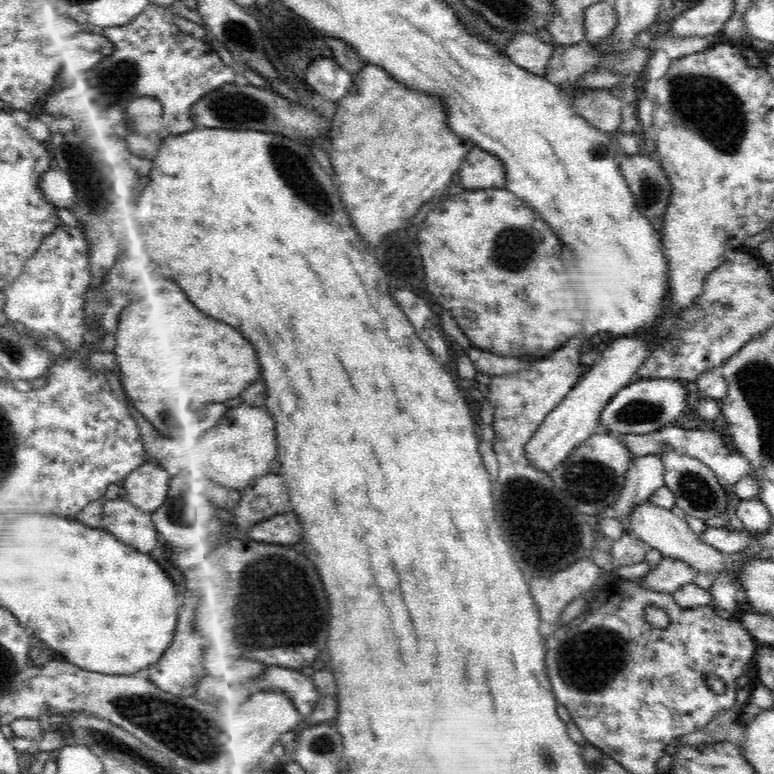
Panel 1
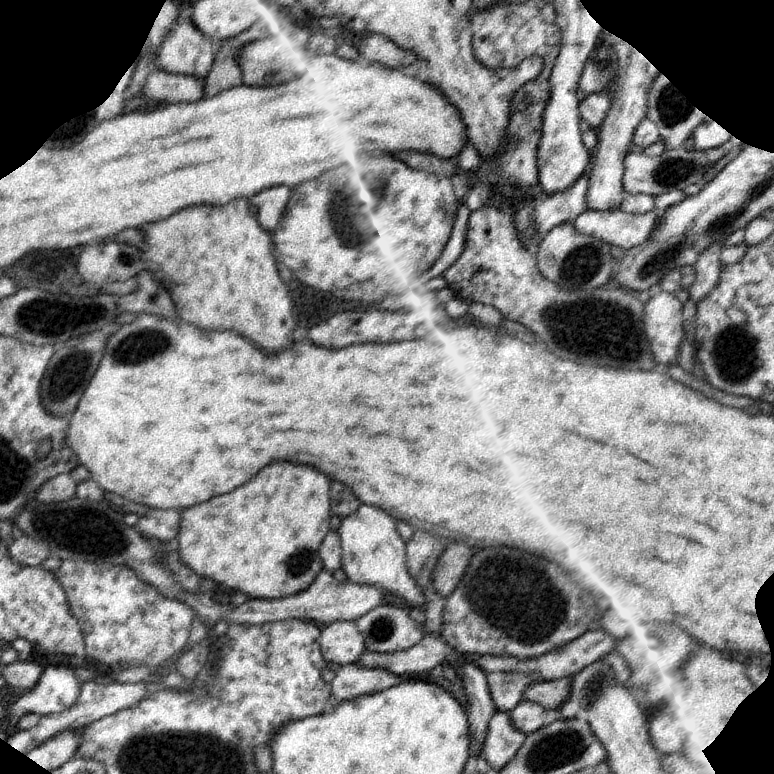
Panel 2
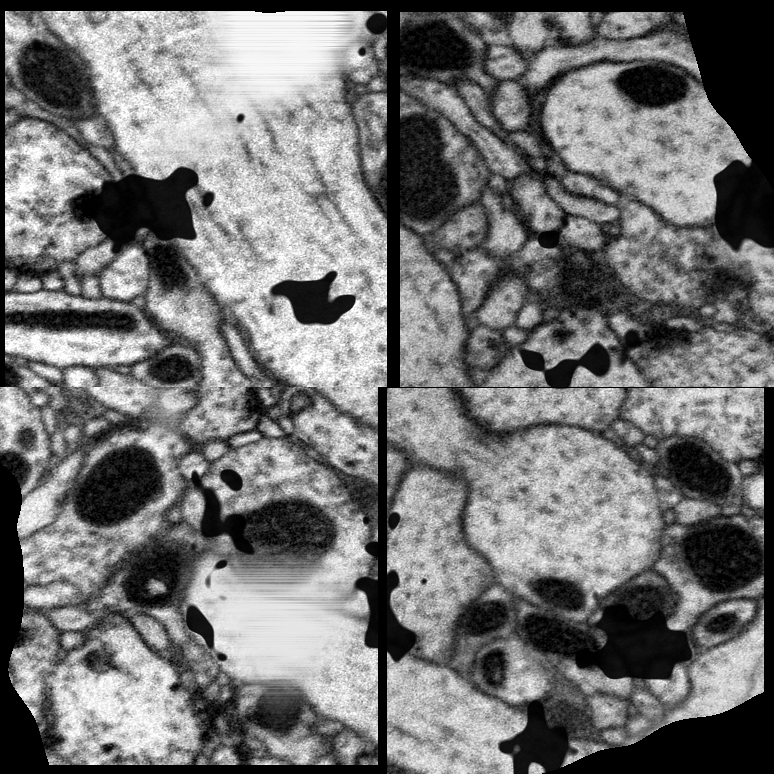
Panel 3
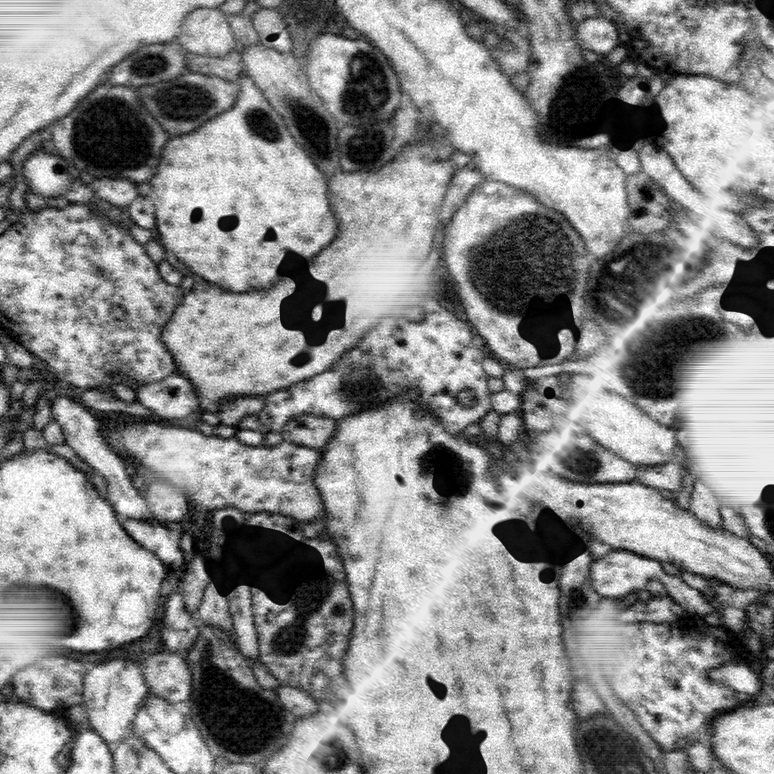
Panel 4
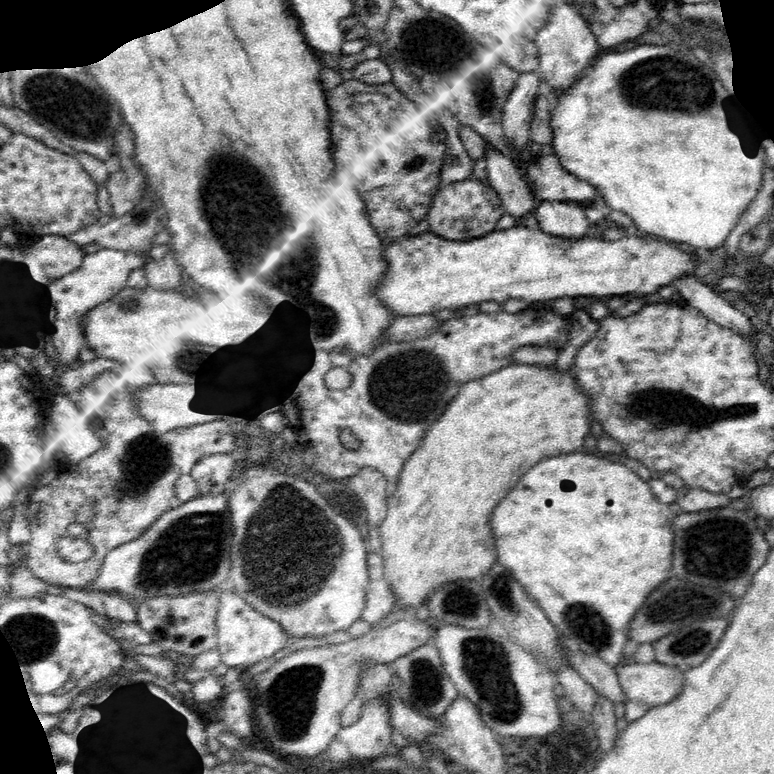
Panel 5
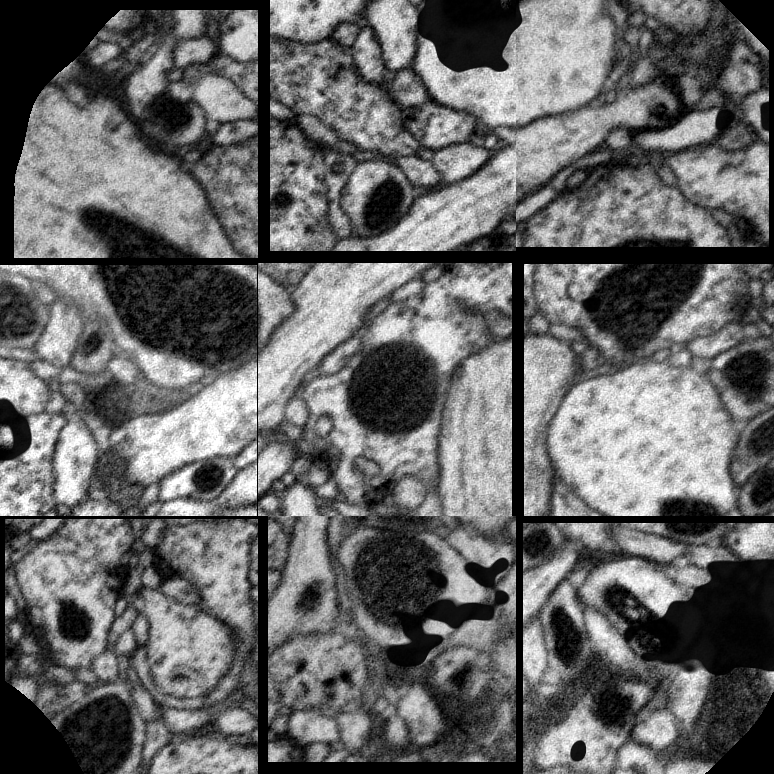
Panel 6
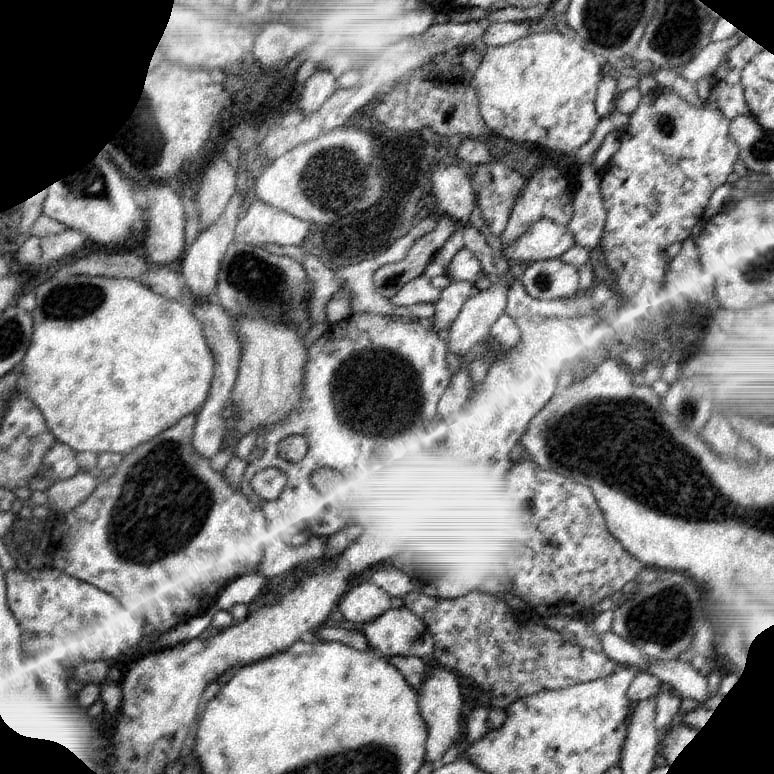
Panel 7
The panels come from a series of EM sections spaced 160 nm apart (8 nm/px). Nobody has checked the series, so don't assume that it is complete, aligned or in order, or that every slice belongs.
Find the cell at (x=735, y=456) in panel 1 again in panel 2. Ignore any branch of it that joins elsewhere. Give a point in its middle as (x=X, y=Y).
(x=557, y=208)

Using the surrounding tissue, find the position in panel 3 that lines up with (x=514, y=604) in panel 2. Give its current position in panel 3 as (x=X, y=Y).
(x=432, y=159)

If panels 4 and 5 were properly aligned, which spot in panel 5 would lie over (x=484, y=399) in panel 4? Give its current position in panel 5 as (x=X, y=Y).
(x=293, y=406)

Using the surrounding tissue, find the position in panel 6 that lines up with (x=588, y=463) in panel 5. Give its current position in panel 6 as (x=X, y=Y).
(x=604, y=366)

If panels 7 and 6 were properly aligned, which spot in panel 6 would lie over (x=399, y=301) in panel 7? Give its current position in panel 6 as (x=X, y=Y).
(x=352, y=477)

